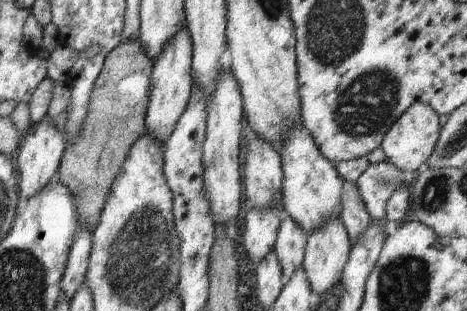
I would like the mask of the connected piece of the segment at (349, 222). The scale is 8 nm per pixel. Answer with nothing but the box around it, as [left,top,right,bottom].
[340,181,372,246]

